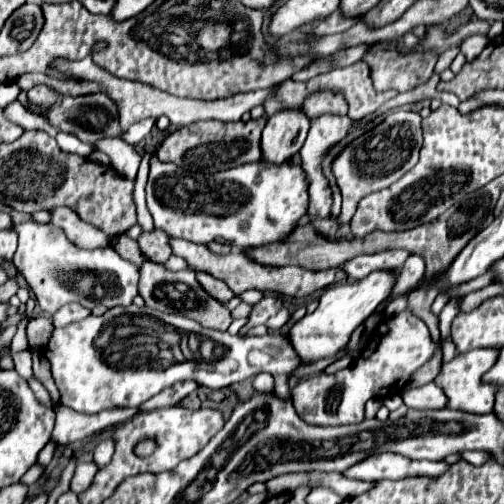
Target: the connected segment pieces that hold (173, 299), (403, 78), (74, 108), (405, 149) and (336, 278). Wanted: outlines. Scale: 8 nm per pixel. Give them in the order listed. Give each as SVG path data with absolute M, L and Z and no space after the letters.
M145 261L139 267L139 275L141 275L139 277L139 295L145 299L147 307L157 309L157 311L173 311L177 315L185 315L185 317L201 323L203 327L217 329L217 331L227 331L227 327L231 325L233 317L231 317L229 309L203 291L199 281L195 279L193 271L183 269L183 271L173 273L173 271L165 269L163 265Z
M379 43L369 47L361 61L365 61L374 72L376 83L373 86L377 92L395 89L401 93L427 83L433 75L437 59L439 53L435 51L401 53L395 45Z
M41 85L41 87L33 87L27 93L27 97L31 103L43 109L43 115L51 121L53 127L57 127L59 131L73 133L85 143L93 145L95 141L103 137L119 137L119 111L117 111L115 101L105 93L83 95L83 97L61 97L53 93L51 89L47 89L45 85Z
M395 111L389 113L381 123L373 125L359 137L355 137L351 143L343 147L343 151L333 161L333 175L341 189L343 205L341 215L337 217L339 225L347 225L357 209L357 203L381 189L387 189L397 179L401 179L417 161L419 161L419 149L423 143L421 135L421 117L419 113L411 111Z
M169 239L169 245L173 249L173 255L183 257L187 261L189 269L203 271L203 273L209 273L209 275L225 281L235 295L249 291L249 289L259 289L259 291L273 291L273 293L281 293L281 295L301 299L301 297L307 297L307 295L311 295L311 293L315 293L323 287L345 281L345 273L335 269L335 267L325 269L325 271L305 271L305 269L299 269L299 267L261 267L261 265L253 263L241 251L231 251L229 255L215 255L205 245L189 243L189 241L183 241L183 239Z

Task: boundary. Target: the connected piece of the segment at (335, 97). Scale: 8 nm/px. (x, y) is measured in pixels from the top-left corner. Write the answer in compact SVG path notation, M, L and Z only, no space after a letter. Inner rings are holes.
M315 91L307 97L305 101L305 113L309 115L309 119L315 119L317 115L325 115L325 113L335 113L335 115L345 115L347 113L347 103L341 91Z

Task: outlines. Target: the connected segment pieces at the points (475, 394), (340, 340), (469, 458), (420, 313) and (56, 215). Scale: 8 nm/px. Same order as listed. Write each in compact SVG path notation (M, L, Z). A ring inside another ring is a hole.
M473 349L467 353L455 355L449 363L443 363L441 373L437 375L435 383L445 391L449 399L449 407L469 411L475 415L485 415L493 411L497 389L489 383L483 383L483 375L493 367L493 363L497 361L497 355L499 355L499 349Z
M373 271L361 281L329 287L321 295L319 307L311 315L305 315L301 321L297 321L287 335L297 355L303 361L317 361L321 357L331 357L339 349L343 349L349 343L355 327L359 327L359 323L363 323L369 315L373 315L377 305L391 295L395 281L397 281L397 271Z
M463 451L461 453L461 459L463 461L467 461L467 463L471 463L471 465L483 465L487 459L489 459L491 455L485 455L485 451Z
M423 287L423 289L409 293L407 299L409 299L409 311L413 311L417 317L421 317L427 323L433 341L439 343L441 341L439 317L433 315L433 311L431 311L431 303L433 303L435 295L437 295L437 287Z
M57 207L57 211L51 211L53 225L61 227L65 235L77 243L81 249L97 249L97 247L109 247L109 239L103 231L93 227L91 223L85 223L77 217L77 213L69 211L69 207Z

